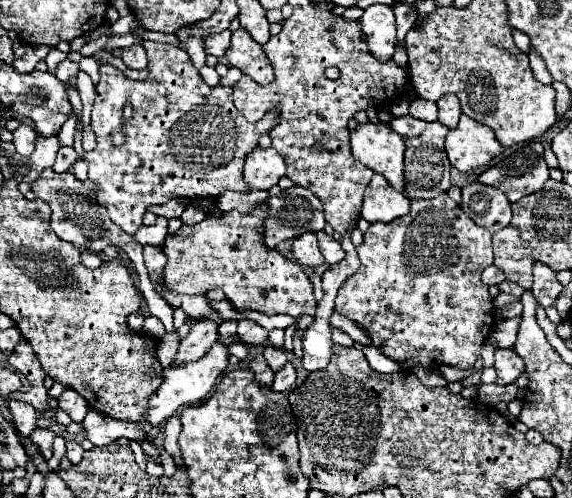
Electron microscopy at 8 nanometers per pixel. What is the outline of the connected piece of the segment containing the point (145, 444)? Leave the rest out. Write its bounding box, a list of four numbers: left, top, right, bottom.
[138,437,162,463]

